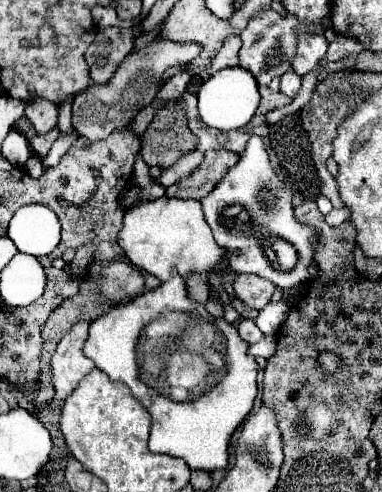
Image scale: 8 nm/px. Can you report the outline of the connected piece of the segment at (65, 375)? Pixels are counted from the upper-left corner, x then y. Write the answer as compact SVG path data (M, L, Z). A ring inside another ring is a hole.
M76 322L72 330L66 332L66 336L60 340L52 356L52 384L60 404L74 390L76 382L94 368L94 362L82 354L82 344L88 338L88 326L90 322Z

